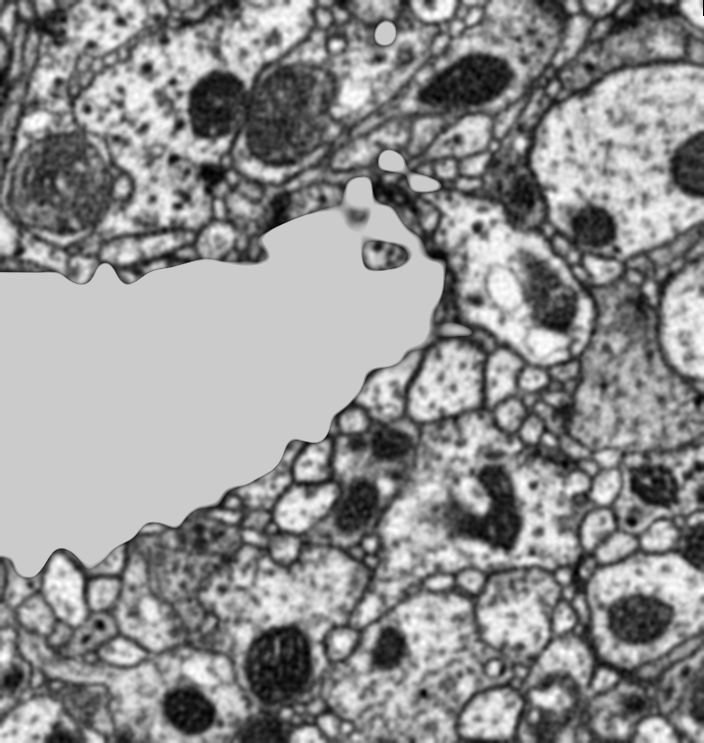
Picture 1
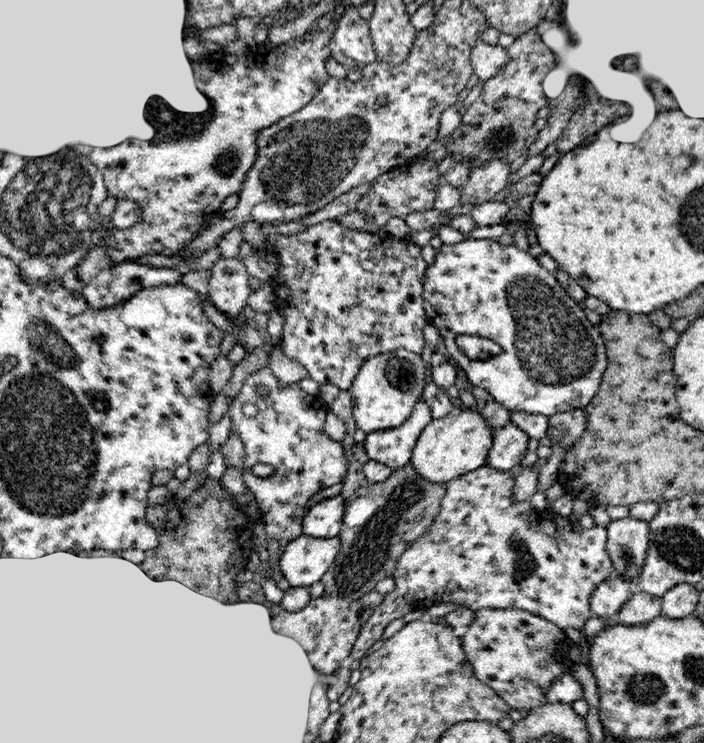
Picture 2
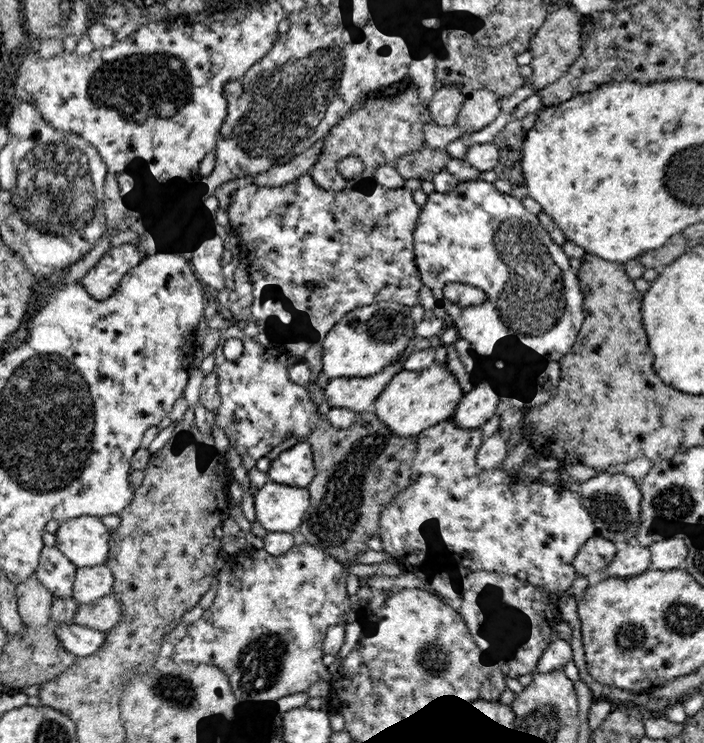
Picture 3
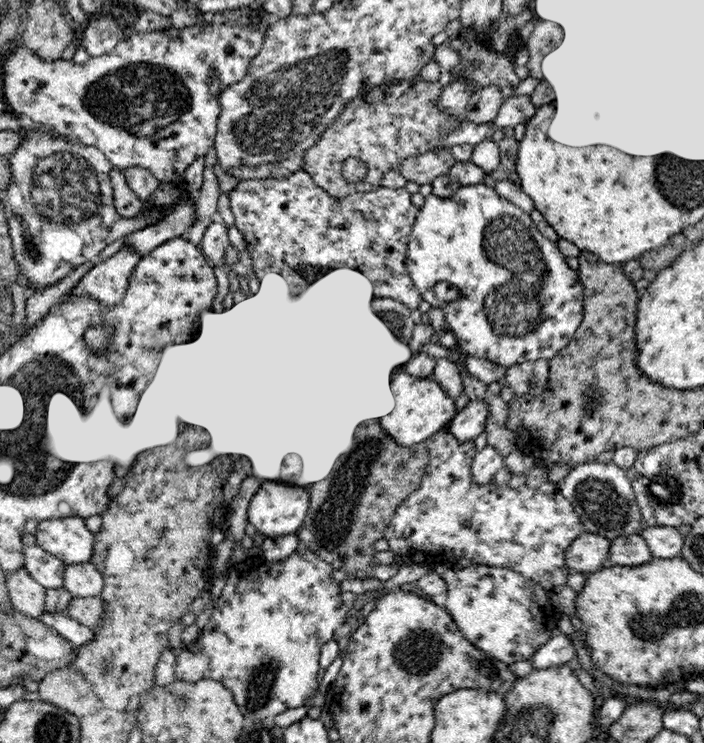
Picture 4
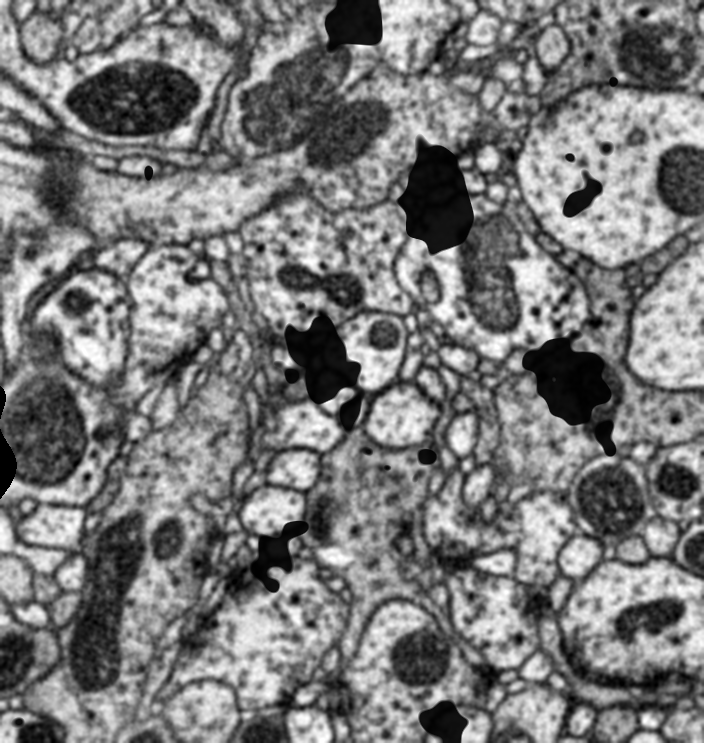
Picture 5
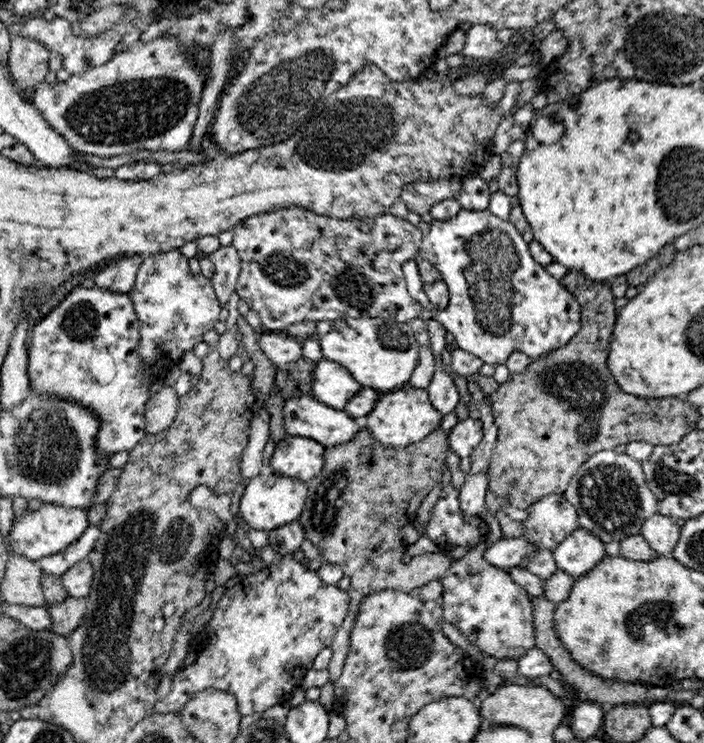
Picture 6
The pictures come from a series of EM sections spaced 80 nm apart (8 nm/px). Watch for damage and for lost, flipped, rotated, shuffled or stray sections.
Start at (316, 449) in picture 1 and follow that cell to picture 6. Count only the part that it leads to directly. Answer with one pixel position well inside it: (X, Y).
(302, 458)

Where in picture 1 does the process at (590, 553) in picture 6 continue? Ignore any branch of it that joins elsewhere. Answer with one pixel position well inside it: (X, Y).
(600, 523)

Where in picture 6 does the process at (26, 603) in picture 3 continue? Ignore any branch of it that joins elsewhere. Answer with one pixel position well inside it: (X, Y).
(22, 586)

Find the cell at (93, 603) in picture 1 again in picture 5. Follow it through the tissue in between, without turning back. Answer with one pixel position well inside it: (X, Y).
(73, 576)

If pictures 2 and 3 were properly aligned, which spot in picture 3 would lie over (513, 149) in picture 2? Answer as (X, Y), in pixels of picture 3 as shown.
(498, 89)

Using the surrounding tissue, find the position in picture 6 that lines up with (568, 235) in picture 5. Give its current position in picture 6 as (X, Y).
(566, 245)

